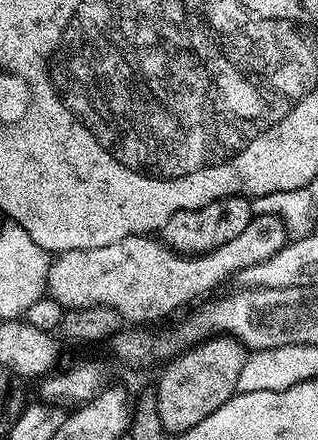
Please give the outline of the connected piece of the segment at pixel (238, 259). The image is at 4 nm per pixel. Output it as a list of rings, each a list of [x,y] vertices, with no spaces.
[[[258,214],[252,216],[250,219],[250,224],[245,227],[245,229],[238,234],[234,239],[230,239],[230,243],[222,243],[222,247],[217,249],[211,249],[208,253],[201,253],[199,255],[181,255],[175,253],[172,249],[168,248],[164,244],[163,240],[157,239],[152,235],[145,235],[143,237],[127,237],[126,239],[118,239],[118,243],[110,243],[110,247],[94,247],[93,249],[75,249],[74,251],[66,251],[65,253],[59,254],[51,262],[49,267],[49,277],[48,277],[48,288],[47,296],[52,297],[56,300],[59,305],[64,306],[65,310],[69,309],[81,309],[82,307],[94,307],[95,305],[101,305],[102,307],[114,307],[118,311],[118,315],[122,315],[125,322],[128,323],[152,323],[148,321],[160,321],[163,317],[168,317],[171,315],[175,309],[180,309],[183,305],[191,306],[192,300],[195,297],[203,298],[205,295],[203,293],[208,293],[211,289],[216,289],[219,287],[223,281],[228,281],[235,278],[242,271],[246,271],[246,267],[254,267],[258,263],[264,263],[266,259],[270,259],[270,255],[278,255],[278,251],[282,251],[282,247],[288,244],[289,238],[287,232],[284,230],[283,223],[279,218],[272,216],[271,214]]]

